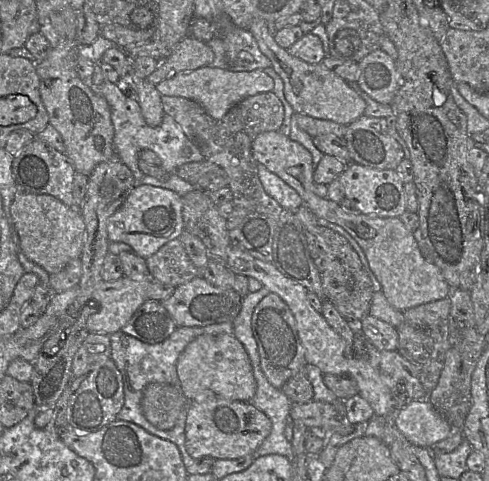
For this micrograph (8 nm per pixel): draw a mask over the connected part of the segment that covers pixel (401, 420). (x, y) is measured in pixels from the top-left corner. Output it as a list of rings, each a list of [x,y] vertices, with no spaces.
[[[427,399],[410,401],[400,408],[394,424],[412,445],[422,448],[431,448],[454,430]]]

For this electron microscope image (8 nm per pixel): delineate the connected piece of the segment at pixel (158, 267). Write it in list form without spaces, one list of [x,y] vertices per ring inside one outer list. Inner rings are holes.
[[[179,239],[167,242],[145,261],[153,280],[174,287],[201,276],[200,270],[191,262]]]

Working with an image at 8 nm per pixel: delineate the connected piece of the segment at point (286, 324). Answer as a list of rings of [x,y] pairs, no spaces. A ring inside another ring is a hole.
[[[270,292],[255,307],[251,327],[255,338],[261,368],[267,380],[278,389],[307,366],[305,350],[298,336],[295,318],[284,300]]]

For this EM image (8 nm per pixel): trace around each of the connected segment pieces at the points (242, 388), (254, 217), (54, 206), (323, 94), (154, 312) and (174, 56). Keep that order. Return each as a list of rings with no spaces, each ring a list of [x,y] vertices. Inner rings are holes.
[[[234,334],[199,335],[180,354],[176,370],[187,400],[216,395],[227,400],[249,402],[257,390],[249,356]]]
[[[273,92],[249,96],[225,115],[215,120],[196,102],[174,96],[162,96],[164,113],[180,126],[187,139],[206,161],[222,168],[228,176],[232,193],[232,212],[226,219],[231,245],[252,257],[273,262],[273,237],[284,209],[263,189],[258,177],[258,162],[252,154],[253,140],[263,132],[279,131],[284,120],[284,106]]]
[[[17,188],[10,214],[20,240],[20,249],[29,260],[40,265],[49,274],[60,272],[71,260],[80,258],[85,240],[85,224],[79,210],[65,205],[52,195],[31,194]]]
[[[253,20],[248,30],[255,38],[260,51],[270,60],[271,67],[283,80],[285,98],[295,113],[343,125],[348,125],[364,115],[365,101],[344,79],[321,64],[309,64],[292,56],[274,40],[265,20]]]
[[[146,300],[121,331],[148,344],[165,340],[177,328],[167,310],[157,300]]]
[[[186,36],[175,45],[147,80],[154,86],[181,72],[187,72],[211,65],[214,53],[206,42]]]

